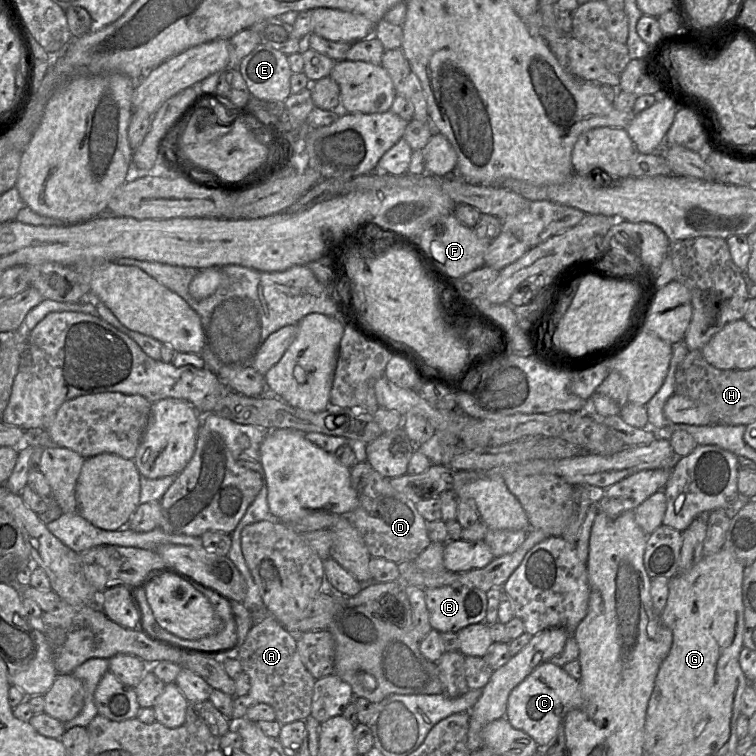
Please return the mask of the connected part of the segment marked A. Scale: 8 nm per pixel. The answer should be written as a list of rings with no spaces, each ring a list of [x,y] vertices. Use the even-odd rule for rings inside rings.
[[[267,617],[259,623],[253,624],[235,656],[241,664],[242,671],[249,677],[251,687],[246,695],[234,697],[231,719],[245,717],[248,708],[257,703],[270,705],[280,724],[288,724],[296,720],[304,721],[311,715],[313,688],[316,680],[301,661],[296,645],[296,635],[291,635],[277,620]]]

